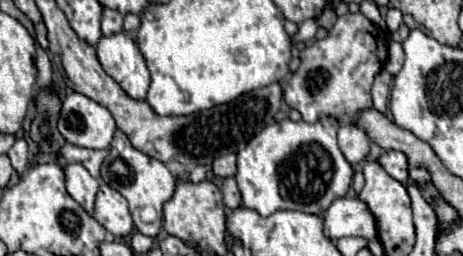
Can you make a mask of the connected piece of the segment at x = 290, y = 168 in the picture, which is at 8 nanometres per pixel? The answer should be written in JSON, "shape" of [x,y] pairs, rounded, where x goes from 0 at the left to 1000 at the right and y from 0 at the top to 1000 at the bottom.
{"shape":[[[624,461],[594,477],[555,531],[538,547],[538,563],[512,602],[512,680],[508,703],[516,719],[525,805],[555,820],[564,844],[585,844],[598,820],[646,820],[663,836],[693,836],[706,820],[715,781],[737,773],[758,734],[762,656],[737,602],[728,570],[728,500],[732,477],[724,461],[693,461],[680,484],[667,477],[633,477]]]}

